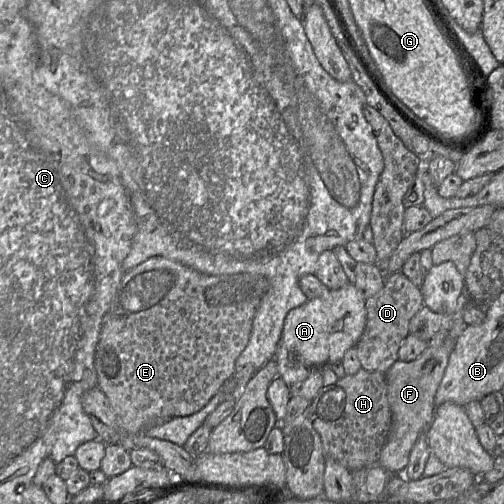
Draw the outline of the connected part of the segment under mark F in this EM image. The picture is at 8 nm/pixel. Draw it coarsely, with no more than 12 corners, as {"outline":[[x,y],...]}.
{"outline":[[460,306],[440,347],[384,373],[392,423],[378,463],[404,474],[427,432],[449,356]]}

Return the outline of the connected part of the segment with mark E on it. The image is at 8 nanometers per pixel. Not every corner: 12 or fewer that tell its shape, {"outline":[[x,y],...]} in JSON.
{"outline":[[161,256],[95,353],[126,434],[205,407],[269,281]]}

